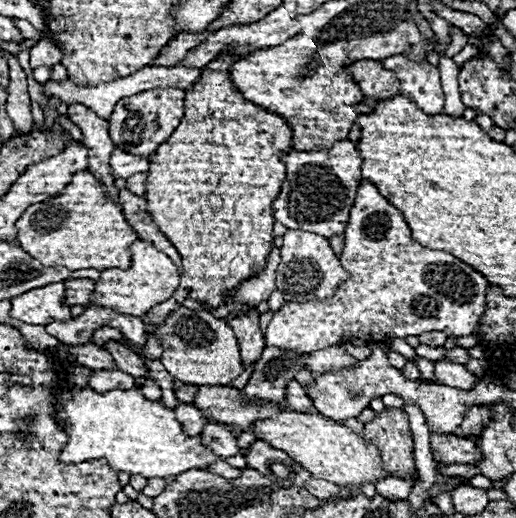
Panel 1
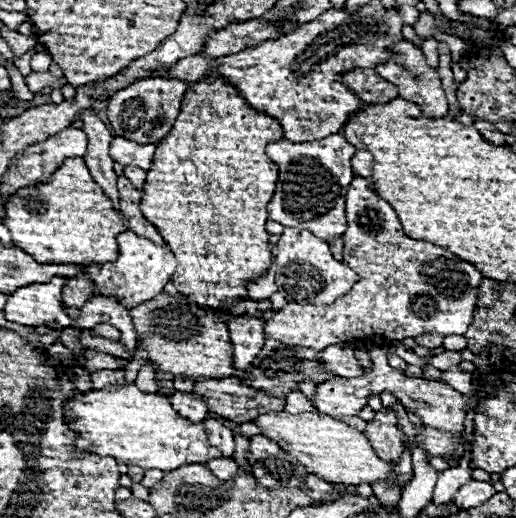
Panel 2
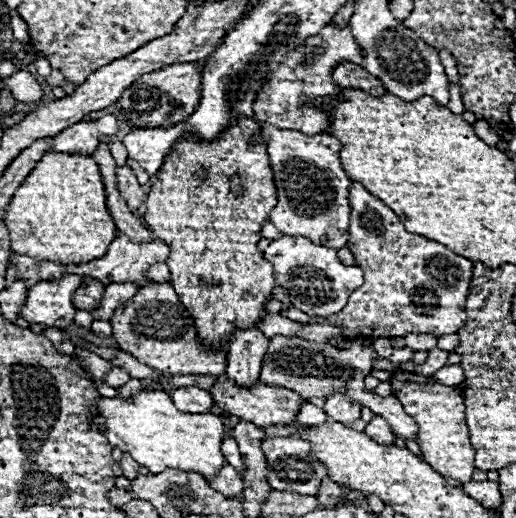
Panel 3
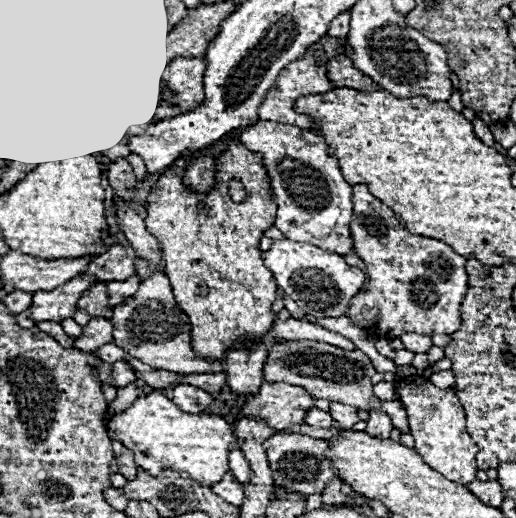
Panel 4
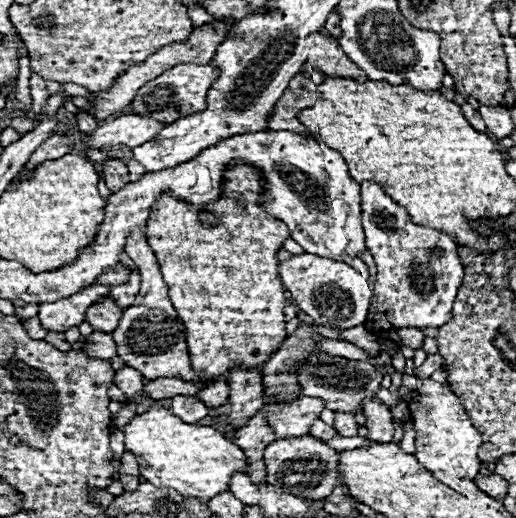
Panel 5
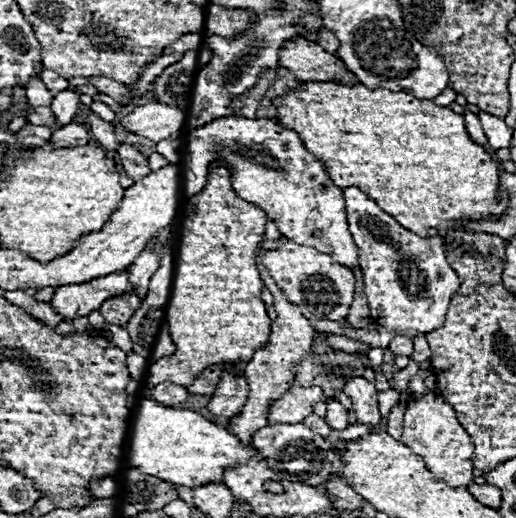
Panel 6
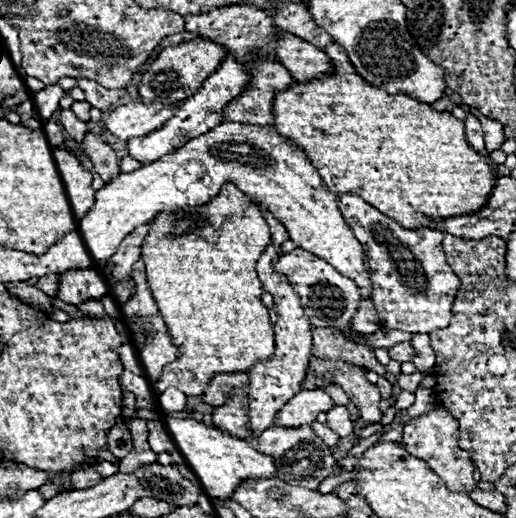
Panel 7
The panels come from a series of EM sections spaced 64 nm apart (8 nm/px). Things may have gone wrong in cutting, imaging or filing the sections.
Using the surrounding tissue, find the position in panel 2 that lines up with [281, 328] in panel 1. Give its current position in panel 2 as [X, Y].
[279, 326]

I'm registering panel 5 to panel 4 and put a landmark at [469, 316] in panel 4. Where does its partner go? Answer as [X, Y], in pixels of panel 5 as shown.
[465, 309]

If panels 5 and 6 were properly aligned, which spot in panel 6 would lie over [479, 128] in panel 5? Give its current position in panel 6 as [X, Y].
[481, 139]

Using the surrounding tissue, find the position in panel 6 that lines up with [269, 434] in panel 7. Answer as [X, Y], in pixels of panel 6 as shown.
[267, 428]

